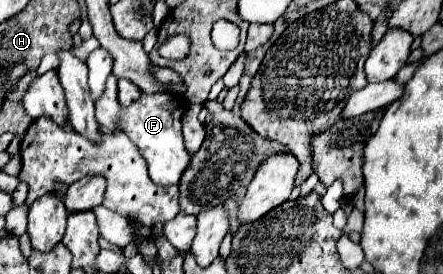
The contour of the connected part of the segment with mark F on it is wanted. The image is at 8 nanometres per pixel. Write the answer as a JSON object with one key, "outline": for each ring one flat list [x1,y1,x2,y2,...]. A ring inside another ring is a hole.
{"outline":[[167,91,143,95,133,105,125,107,119,119,121,131,125,131,129,139,141,149,141,155,149,165,149,177,157,185,179,185,181,175,191,163,191,153,187,153,183,145,181,117,183,117,185,103,181,99,183,97,177,97]]}

